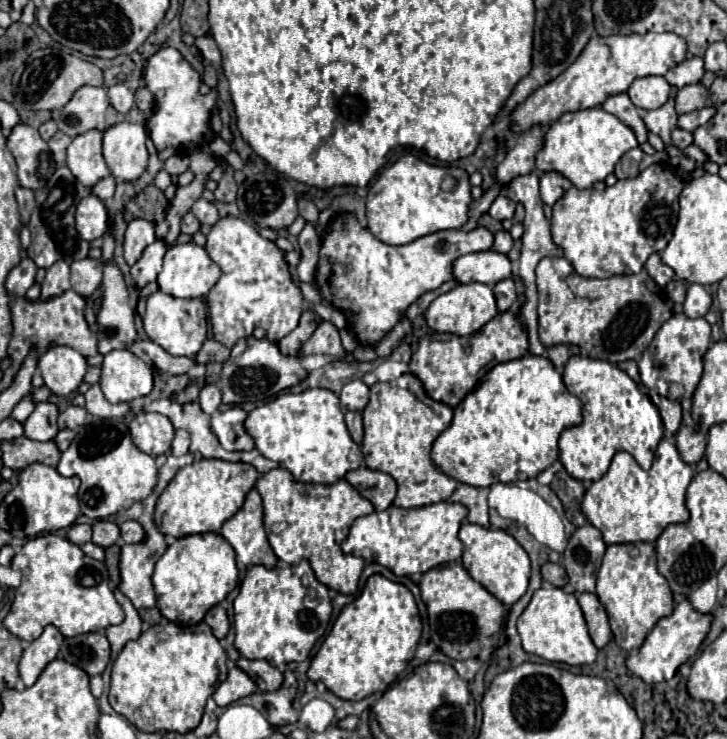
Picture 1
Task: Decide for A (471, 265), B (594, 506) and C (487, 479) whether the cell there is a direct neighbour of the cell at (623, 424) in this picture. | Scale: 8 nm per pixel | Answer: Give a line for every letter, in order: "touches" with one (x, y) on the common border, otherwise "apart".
A: apart
B: touches (633, 458)
C: touches (581, 412)

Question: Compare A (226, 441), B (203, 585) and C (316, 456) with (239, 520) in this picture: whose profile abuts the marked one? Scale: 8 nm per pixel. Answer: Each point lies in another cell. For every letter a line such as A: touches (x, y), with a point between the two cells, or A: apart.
A: apart
B: touches (232, 548)
C: apart

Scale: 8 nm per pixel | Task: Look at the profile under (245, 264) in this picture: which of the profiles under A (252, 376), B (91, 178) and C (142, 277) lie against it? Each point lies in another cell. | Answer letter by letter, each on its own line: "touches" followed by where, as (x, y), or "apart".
A: touches (240, 338)
B: apart
C: apart

